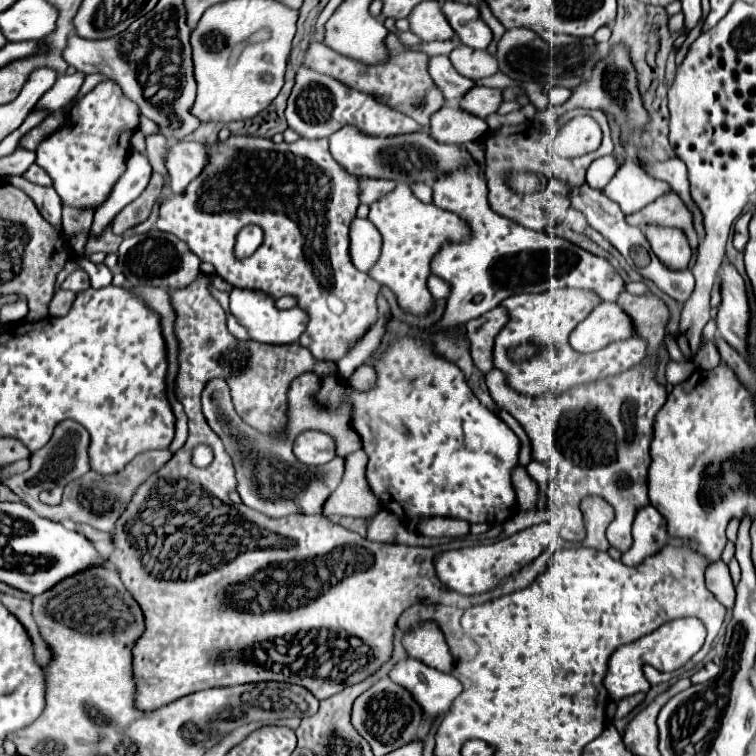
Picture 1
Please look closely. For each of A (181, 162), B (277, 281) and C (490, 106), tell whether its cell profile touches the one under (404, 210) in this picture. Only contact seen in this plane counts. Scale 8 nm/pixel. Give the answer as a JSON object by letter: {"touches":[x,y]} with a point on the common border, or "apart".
{"A":"apart","B":{"touches":[374,279]},"C":"apart"}

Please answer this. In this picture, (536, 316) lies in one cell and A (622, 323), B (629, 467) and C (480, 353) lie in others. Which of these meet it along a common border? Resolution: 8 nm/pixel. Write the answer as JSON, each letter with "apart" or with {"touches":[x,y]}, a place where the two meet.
{"A":{"touches":[601,347]},"B":{"touches":[575,385]},"C":{"touches":[498,334]}}

